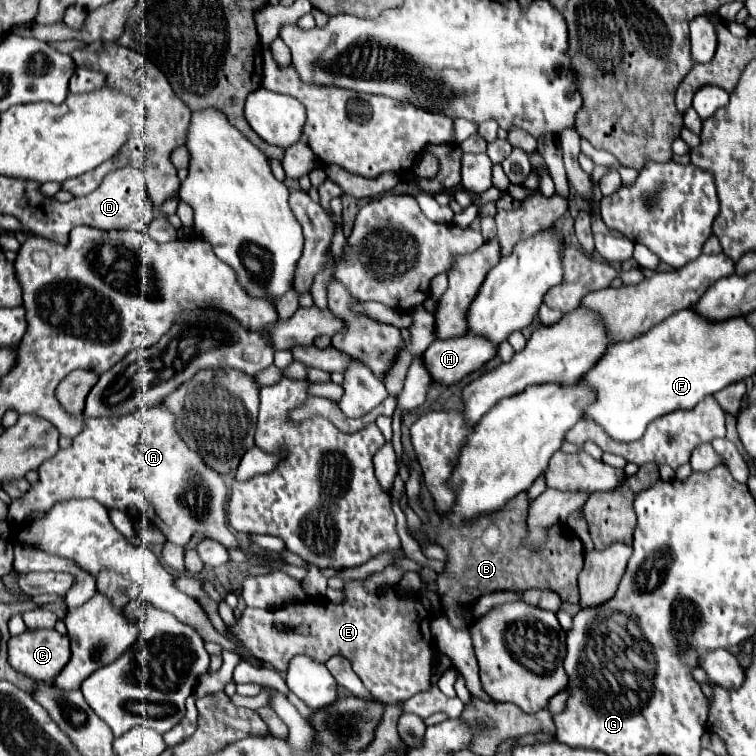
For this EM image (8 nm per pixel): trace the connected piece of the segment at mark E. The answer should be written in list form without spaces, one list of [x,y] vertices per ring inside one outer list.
[[[348,581],[340,603],[318,599],[292,603],[272,611],[246,607],[228,631],[242,641],[256,659],[282,673],[294,655],[306,655],[318,663],[326,663],[330,655],[342,655],[352,663],[354,673],[370,695],[384,703],[406,701],[412,695],[430,689],[430,669],[434,661],[430,613],[420,599],[414,599],[410,593],[408,597],[400,595],[394,587],[372,593],[364,587],[364,581]]]

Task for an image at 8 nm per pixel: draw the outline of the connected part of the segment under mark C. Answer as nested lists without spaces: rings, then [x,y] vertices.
[[[54,629],[24,631],[8,641],[10,665],[34,681],[52,681],[70,659],[70,639]]]

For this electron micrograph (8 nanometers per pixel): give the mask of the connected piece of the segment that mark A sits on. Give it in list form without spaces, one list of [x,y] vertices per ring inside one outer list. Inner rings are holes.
[[[162,403],[158,407],[152,407],[150,411],[134,411],[116,419],[86,419],[86,431],[82,431],[82,435],[72,441],[72,447],[68,447],[66,451],[60,449],[54,459],[42,463],[38,475],[38,483],[32,485],[32,489],[22,499],[12,501],[12,505],[8,507],[6,521],[10,525],[20,525],[28,517],[28,513],[48,511],[54,503],[60,503],[64,499],[96,499],[108,509],[154,509],[154,525],[174,545],[186,547],[190,537],[194,533],[200,533],[202,537],[220,541],[226,547],[236,547],[236,539],[226,527],[224,501],[228,489],[222,475],[210,471],[210,467],[206,467],[202,459],[198,459],[198,453],[190,451],[186,443],[178,439],[178,433],[174,431],[174,415],[170,415]]]

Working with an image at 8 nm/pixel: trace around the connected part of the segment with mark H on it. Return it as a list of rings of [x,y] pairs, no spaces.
[[[466,333],[454,339],[436,339],[424,351],[424,363],[436,383],[458,383],[498,355],[498,345],[484,335]]]

